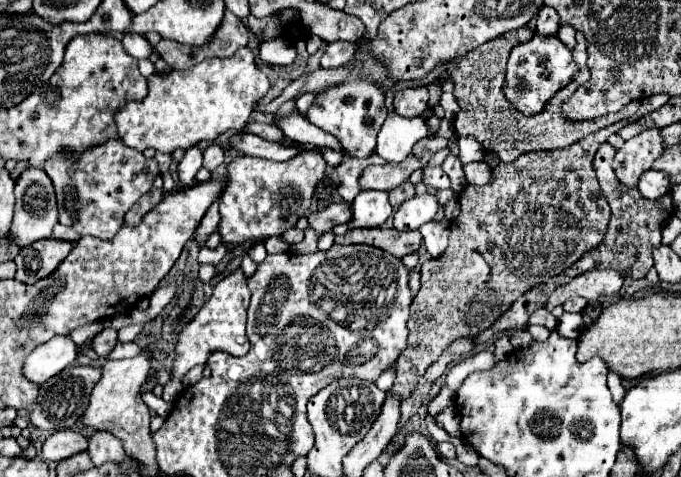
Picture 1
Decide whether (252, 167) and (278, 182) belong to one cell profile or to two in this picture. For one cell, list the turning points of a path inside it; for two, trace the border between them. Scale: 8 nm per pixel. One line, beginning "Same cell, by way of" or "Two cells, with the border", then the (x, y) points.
Same cell, by way of (264, 173)

